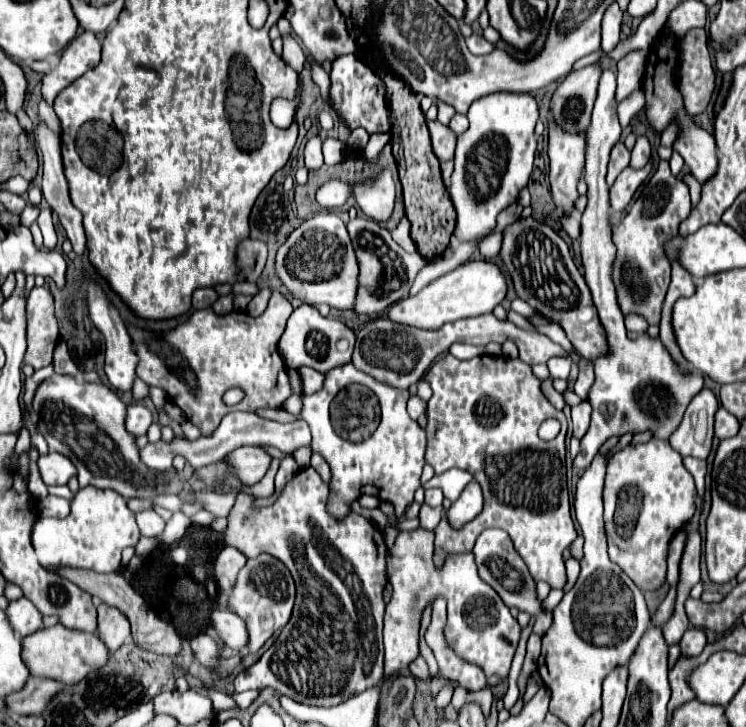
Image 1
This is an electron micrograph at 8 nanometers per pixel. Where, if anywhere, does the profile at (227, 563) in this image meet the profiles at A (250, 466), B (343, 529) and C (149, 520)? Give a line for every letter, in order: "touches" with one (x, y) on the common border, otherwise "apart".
A: apart
B: touches (238, 549)
C: apart

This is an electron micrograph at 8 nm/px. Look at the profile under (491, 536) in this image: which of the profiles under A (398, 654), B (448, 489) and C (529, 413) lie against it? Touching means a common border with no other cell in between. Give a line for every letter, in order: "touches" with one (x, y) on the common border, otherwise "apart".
A: touches (488, 583)
B: apart
C: touches (513, 547)

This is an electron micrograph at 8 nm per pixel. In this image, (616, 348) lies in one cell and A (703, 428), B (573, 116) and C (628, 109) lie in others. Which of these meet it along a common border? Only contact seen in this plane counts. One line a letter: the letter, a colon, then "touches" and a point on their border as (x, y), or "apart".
A: touches (684, 412)
B: touches (594, 100)
C: touches (617, 116)

